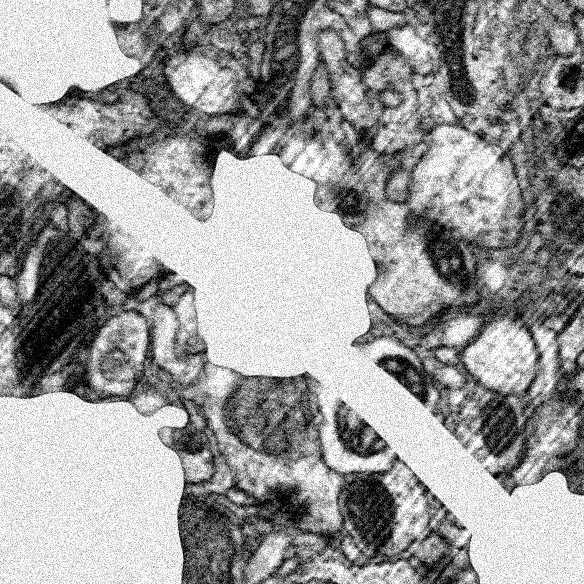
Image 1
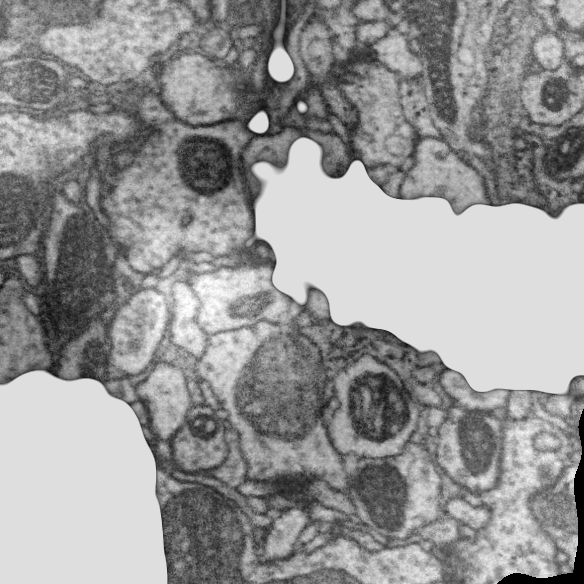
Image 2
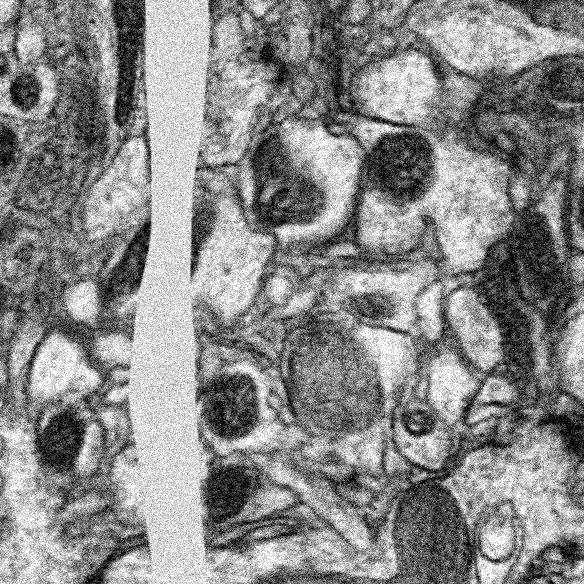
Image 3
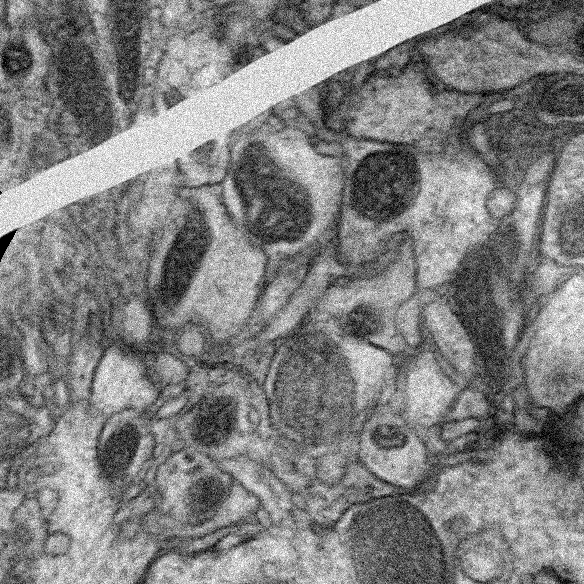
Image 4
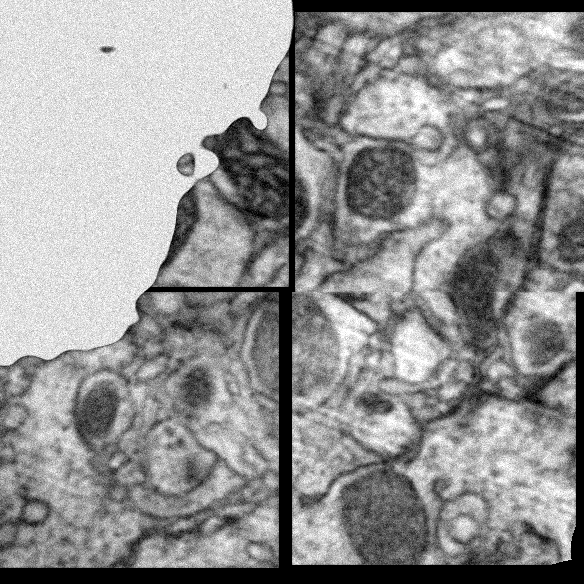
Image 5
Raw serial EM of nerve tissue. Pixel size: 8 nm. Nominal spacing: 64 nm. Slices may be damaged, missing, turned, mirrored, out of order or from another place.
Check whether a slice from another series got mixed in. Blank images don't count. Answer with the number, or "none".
none

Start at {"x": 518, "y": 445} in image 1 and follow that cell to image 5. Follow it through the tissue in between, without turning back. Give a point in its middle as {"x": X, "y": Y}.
{"x": 106, "y": 410}

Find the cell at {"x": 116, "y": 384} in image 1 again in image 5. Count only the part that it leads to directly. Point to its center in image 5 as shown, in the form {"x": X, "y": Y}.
{"x": 435, "y": 295}

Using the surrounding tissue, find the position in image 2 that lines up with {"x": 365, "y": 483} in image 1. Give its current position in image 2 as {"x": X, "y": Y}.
{"x": 379, "y": 468}

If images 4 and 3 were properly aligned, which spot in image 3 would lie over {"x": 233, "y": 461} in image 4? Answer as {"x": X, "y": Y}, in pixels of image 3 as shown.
{"x": 256, "y": 452}

